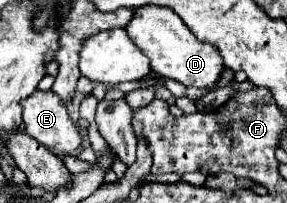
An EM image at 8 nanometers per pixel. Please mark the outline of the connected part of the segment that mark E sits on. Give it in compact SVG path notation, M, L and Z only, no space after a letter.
M35 90L21 102L21 108L25 132L39 144L61 154L71 154L81 146L79 128L55 92Z

